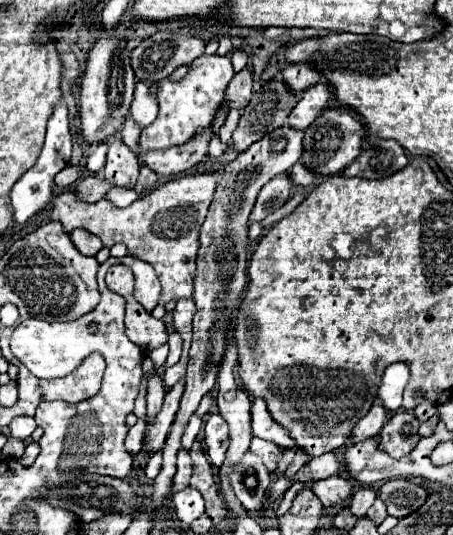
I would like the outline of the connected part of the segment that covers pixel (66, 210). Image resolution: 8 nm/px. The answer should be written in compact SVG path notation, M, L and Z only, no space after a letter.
M185 174L177 180L157 186L155 190L147 192L125 208L117 208L105 198L95 204L85 204L79 202L75 194L63 192L55 196L49 220L59 222L67 234L77 228L89 230L91 234L99 236L103 246L107 248L117 242L123 242L131 254L153 266L163 286L159 304L167 304L173 298L191 298L193 294L199 230L213 200L217 178L219 174Z

